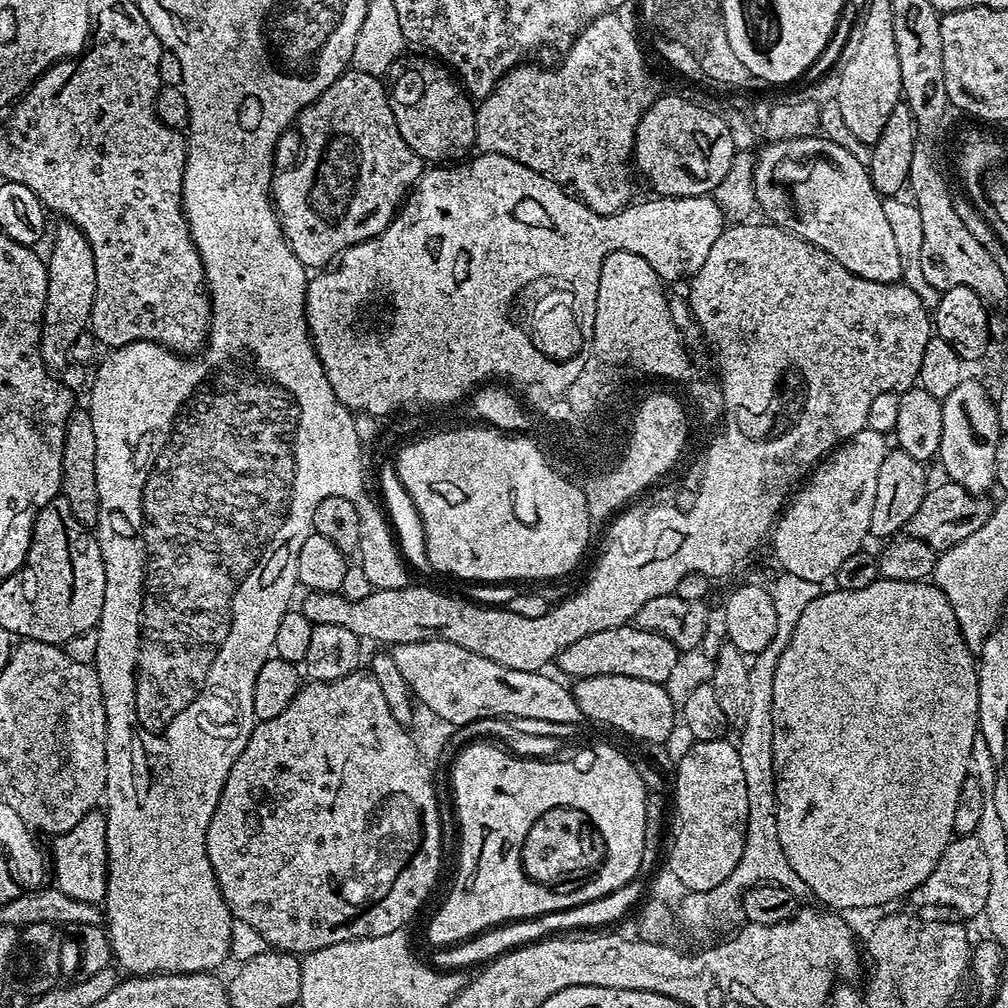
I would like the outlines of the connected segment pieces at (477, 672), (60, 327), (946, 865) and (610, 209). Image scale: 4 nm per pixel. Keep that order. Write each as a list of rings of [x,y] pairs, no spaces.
[[[423,640],[422,642],[410,642],[409,644],[397,644],[391,649],[392,657],[395,665],[398,666],[398,671],[402,674],[402,678],[406,678],[408,689],[412,692],[413,697],[421,705],[429,707],[440,718],[444,718],[447,722],[455,726],[472,723],[478,719],[490,719],[492,717],[515,718],[517,721],[526,722],[522,720],[545,720],[548,724],[576,724],[581,723],[582,717],[580,714],[580,707],[574,697],[572,697],[572,689],[566,683],[559,684],[552,676],[544,676],[543,671],[527,672],[526,670],[510,670],[506,666],[498,666],[498,662],[494,662],[490,658],[482,658],[482,654],[474,654],[470,650],[466,650],[462,646],[458,646],[454,642],[442,642],[441,640]]]
[[[60,222],[60,225],[53,227],[50,232],[50,240],[52,236],[52,253],[47,253],[46,263],[48,266],[48,289],[46,290],[46,306],[42,314],[42,322],[40,323],[40,353],[44,359],[44,365],[48,367],[48,371],[53,374],[60,374],[64,367],[70,364],[70,346],[74,346],[74,342],[79,336],[85,335],[89,331],[90,321],[92,318],[92,307],[94,306],[94,294],[96,293],[96,275],[94,274],[94,250],[90,250],[90,242],[86,238],[86,234],[82,234],[82,230],[78,226],[67,222]]]
[[[976,835],[956,836],[946,846],[942,858],[938,858],[938,866],[930,870],[930,878],[922,882],[910,897],[920,908],[949,908],[964,916],[980,916],[986,906],[987,895],[990,894],[990,862],[986,858],[986,850]]]
[[[605,12],[587,24],[563,56],[564,61],[557,68],[528,64],[532,62],[517,64],[500,79],[488,97],[475,105],[476,148],[480,152],[514,158],[514,162],[522,162],[522,166],[530,166],[530,170],[558,185],[567,186],[590,210],[600,216],[609,216],[628,207],[633,199],[632,159],[636,131],[642,114],[654,99],[648,64],[631,26],[616,12]]]

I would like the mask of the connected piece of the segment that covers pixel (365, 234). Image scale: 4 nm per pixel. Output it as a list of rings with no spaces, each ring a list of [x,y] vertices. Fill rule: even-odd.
[[[346,70],[313,104],[308,104],[300,111],[298,131],[302,138],[304,151],[294,166],[275,173],[272,181],[272,203],[275,204],[276,212],[280,216],[284,237],[288,239],[288,245],[294,250],[298,262],[302,262],[309,270],[324,270],[350,246],[374,238],[378,234],[382,234],[382,230],[386,230],[386,226],[390,226],[390,222],[400,211],[406,197],[415,189],[416,181],[425,172],[426,164],[418,154],[414,154],[414,150],[410,150],[410,146],[406,146],[406,138],[402,138],[402,134],[398,134],[398,122],[394,122],[394,110],[388,101],[388,88],[385,81],[381,77],[362,74],[355,70]]]

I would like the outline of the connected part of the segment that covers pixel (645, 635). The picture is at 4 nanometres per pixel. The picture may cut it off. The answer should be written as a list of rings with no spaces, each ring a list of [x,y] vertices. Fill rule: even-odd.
[[[635,626],[614,630],[602,630],[602,634],[590,634],[562,650],[555,658],[555,667],[560,667],[573,681],[595,676],[633,676],[646,682],[665,685],[670,678],[678,657],[678,650],[666,638],[653,632],[643,632]]]

